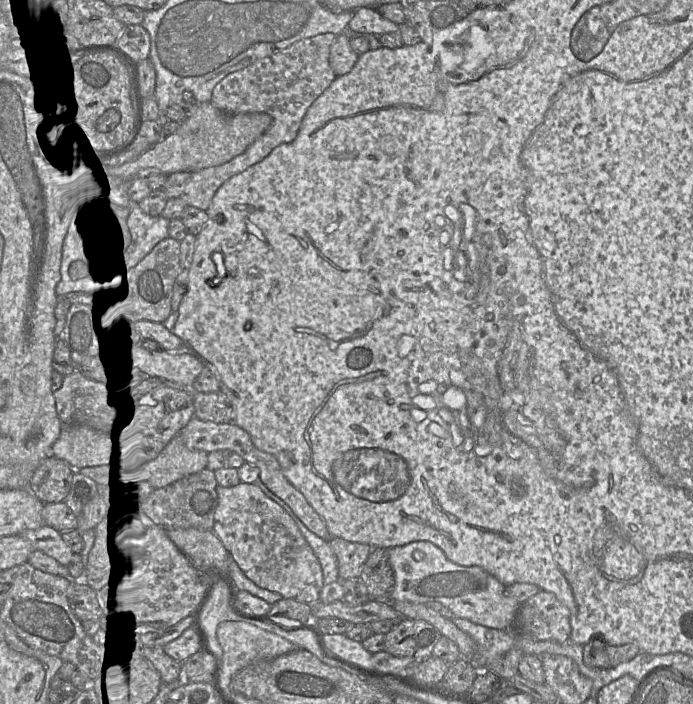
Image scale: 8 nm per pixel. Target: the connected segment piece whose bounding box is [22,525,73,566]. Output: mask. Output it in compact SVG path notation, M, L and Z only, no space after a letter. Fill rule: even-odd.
M43 525L37 529L27 529L22 535L33 543L35 550L43 551L58 560L62 565L68 566L71 562L73 551L64 541L62 532L57 529Z

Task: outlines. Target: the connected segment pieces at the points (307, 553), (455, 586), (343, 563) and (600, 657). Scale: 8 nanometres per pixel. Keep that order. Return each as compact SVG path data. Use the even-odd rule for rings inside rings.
M240 482L232 487L217 486L218 504L212 531L217 535L243 573L257 586L278 592L283 598L307 604L319 602L323 574L319 560L294 520L253 483Z
M422 540L389 548L389 562L394 572L389 601L440 602L456 617L493 629L513 628L521 604L506 596L506 586L481 567L455 564L438 546Z
M332 537L329 546L338 560L339 577L358 580L372 547L368 544L350 542L338 537Z
M598 636L592 637L583 649L583 662L593 668L607 669L633 659L639 648L635 644L613 646Z

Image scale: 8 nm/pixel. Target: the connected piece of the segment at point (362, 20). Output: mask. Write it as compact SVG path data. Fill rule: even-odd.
M362 7L353 11L347 26L351 34L374 34L377 36L398 32L400 25L382 17L373 7Z

